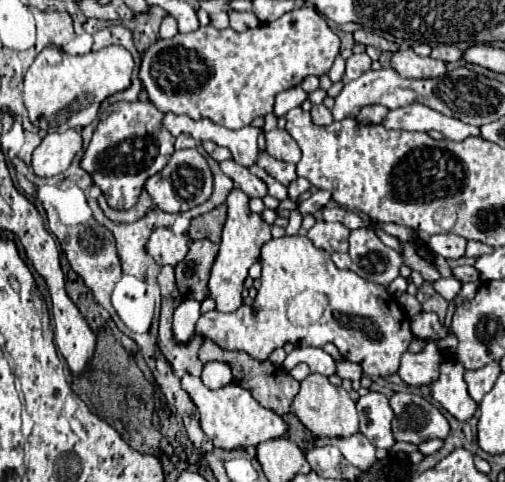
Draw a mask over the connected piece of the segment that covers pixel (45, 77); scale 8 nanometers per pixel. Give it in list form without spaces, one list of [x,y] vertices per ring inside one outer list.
[[[53,44],[45,46],[29,66],[23,82],[23,104],[29,112],[29,120],[45,132],[65,132],[69,128],[83,130],[87,124],[91,124],[97,118],[99,106],[105,98],[109,98],[111,94],[123,92],[131,86],[133,66],[135,66],[133,58],[123,46],[109,46],[103,50],[93,50],[87,54],[75,54],[75,56],[63,52]]]

